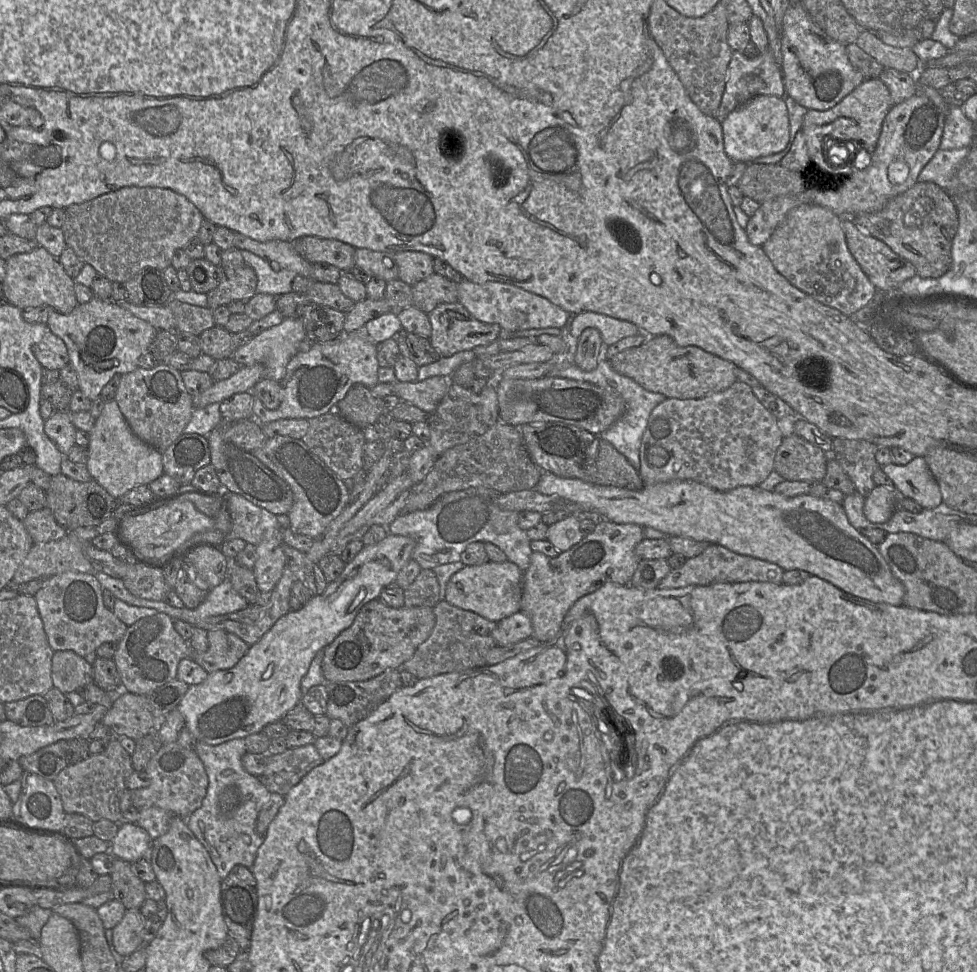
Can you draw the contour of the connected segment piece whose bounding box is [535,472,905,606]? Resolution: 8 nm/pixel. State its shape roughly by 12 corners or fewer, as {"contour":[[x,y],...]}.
{"contour":[[543,472],[600,519],[719,544],[845,593],[905,588],[842,504],[692,480]]}

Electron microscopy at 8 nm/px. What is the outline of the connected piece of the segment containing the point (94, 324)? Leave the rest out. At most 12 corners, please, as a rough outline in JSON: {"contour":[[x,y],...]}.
{"contour":[[93,297],[47,324],[91,401],[136,370],[158,329]]}

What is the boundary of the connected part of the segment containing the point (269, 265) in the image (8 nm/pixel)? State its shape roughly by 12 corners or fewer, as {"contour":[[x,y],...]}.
{"contour":[[250,251],[241,254],[257,275],[257,293],[292,291],[297,273]]}

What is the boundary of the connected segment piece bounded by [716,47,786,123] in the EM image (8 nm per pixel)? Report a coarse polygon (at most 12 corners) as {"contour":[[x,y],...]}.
{"contour":[[769,47],[753,59],[733,51],[718,108],[722,123],[758,95],[786,96]]}

